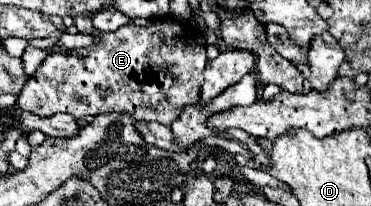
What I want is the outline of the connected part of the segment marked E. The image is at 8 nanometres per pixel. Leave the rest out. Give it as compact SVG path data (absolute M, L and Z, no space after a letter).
M158 17L148 27L126 25L112 33L94 31L92 35L100 35L102 41L94 47L76 49L70 55L50 55L40 69L28 79L22 95L18 97L18 107L22 111L30 111L34 115L56 115L56 113L70 113L76 119L100 113L130 113L138 121L158 121L162 125L170 125L178 119L178 111L186 103L196 103L206 59L206 41L200 31L194 31L186 23L176 23L172 17Z

